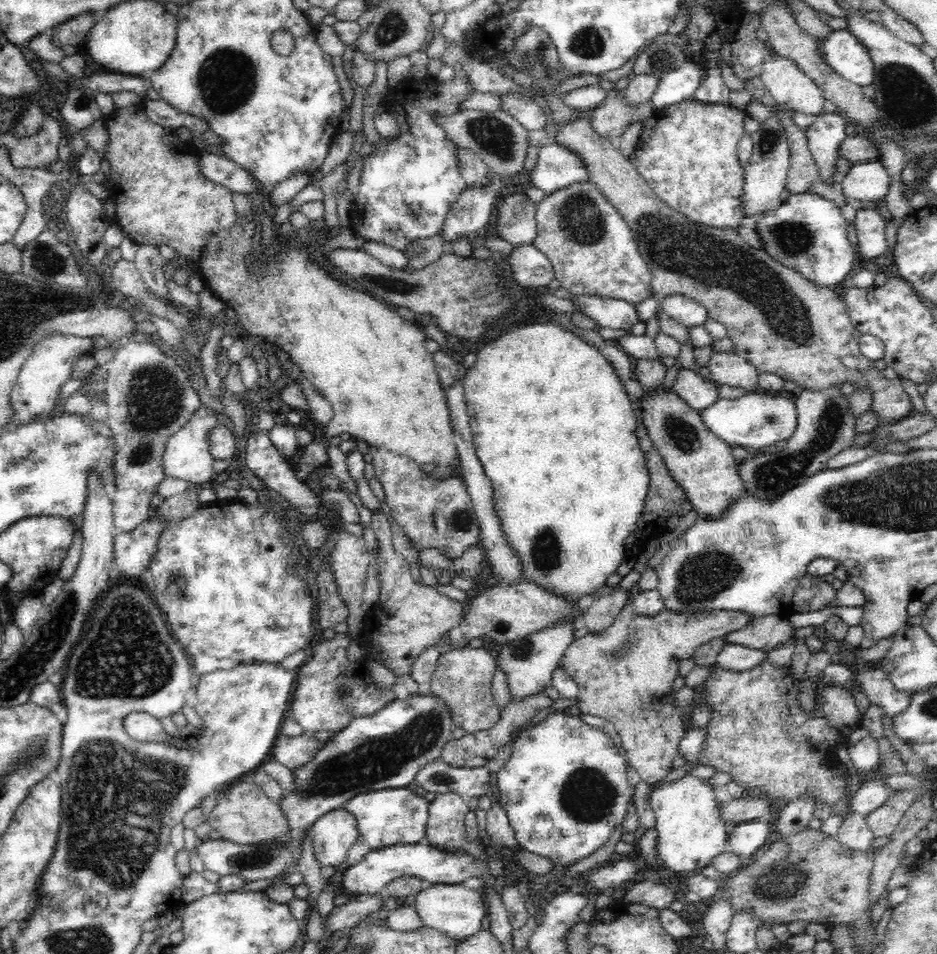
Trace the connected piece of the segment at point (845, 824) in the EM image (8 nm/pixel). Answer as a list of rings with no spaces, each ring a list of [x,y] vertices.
[[[848,811],[837,828],[837,839],[850,850],[868,852],[874,835],[868,821],[862,815]]]

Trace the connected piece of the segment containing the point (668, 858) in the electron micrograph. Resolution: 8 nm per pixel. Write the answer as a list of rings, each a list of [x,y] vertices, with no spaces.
[[[684,775],[678,779],[668,777],[668,782],[660,782],[656,790],[650,794],[650,803],[655,812],[655,826],[657,833],[656,848],[658,856],[670,872],[684,872],[700,870],[724,851],[729,850],[727,838],[731,828],[740,824],[739,821],[722,817],[722,804],[718,812],[716,794],[702,778]]]

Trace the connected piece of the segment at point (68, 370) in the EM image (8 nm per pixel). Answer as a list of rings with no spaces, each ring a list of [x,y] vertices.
[[[54,331],[53,334],[42,338],[32,348],[32,354],[24,361],[17,376],[17,383],[11,390],[11,405],[15,408],[15,417],[28,418],[54,410],[54,403],[57,401],[61,386],[72,378],[72,364],[80,354],[90,354],[90,352],[94,352],[91,337]]]

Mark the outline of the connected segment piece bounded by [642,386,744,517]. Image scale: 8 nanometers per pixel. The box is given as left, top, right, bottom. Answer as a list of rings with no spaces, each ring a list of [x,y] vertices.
[[[657,386],[646,391],[652,391],[652,394],[646,394],[642,402],[643,425],[664,464],[683,487],[685,498],[698,516],[720,515],[744,490],[742,477],[738,476],[737,460],[732,458],[731,443],[724,442],[708,430],[700,412],[693,410],[675,392],[664,392]]]

